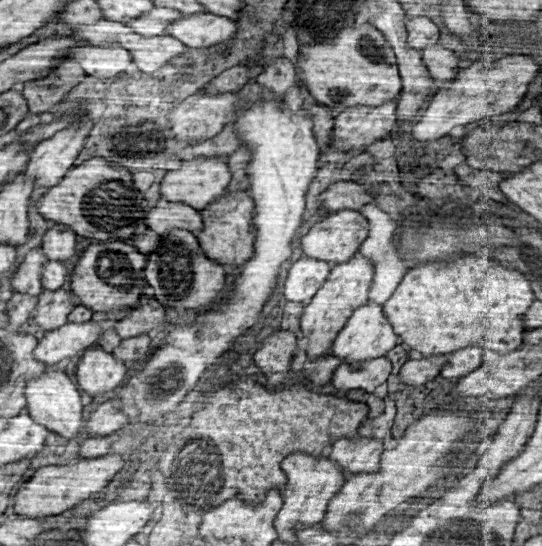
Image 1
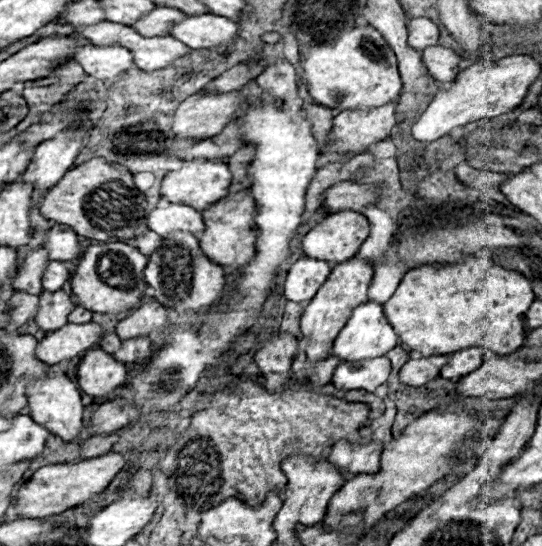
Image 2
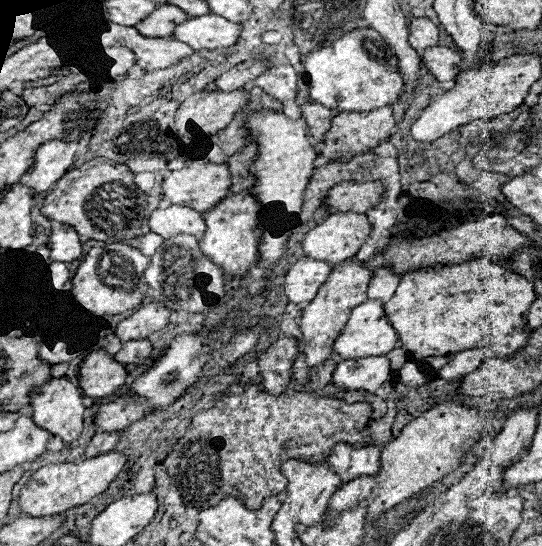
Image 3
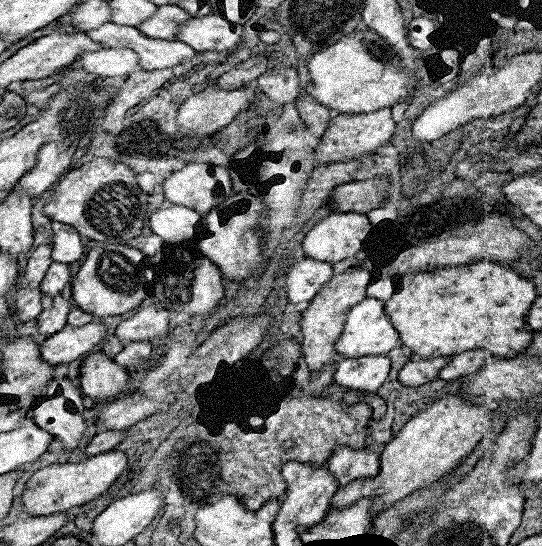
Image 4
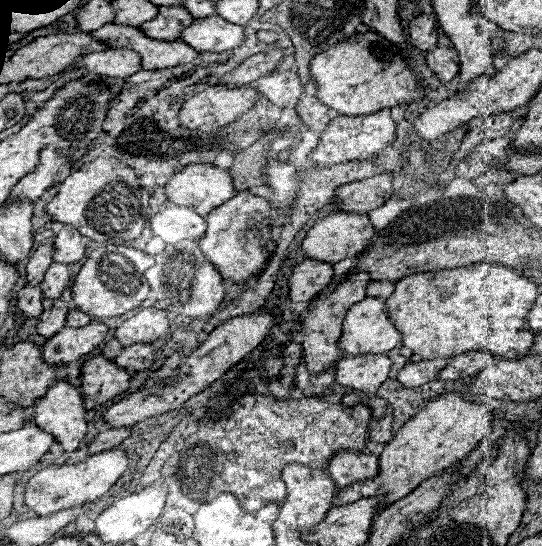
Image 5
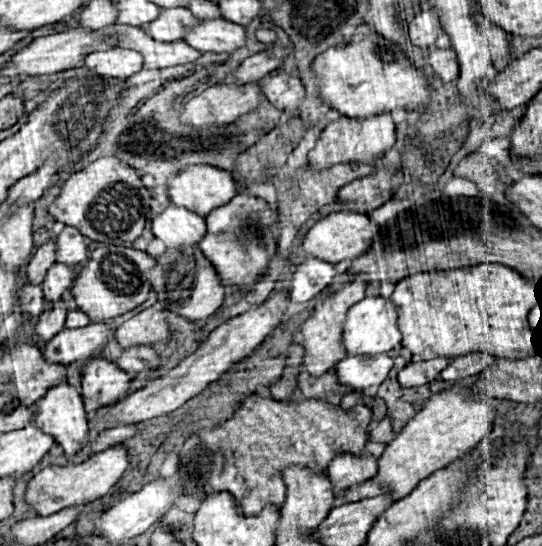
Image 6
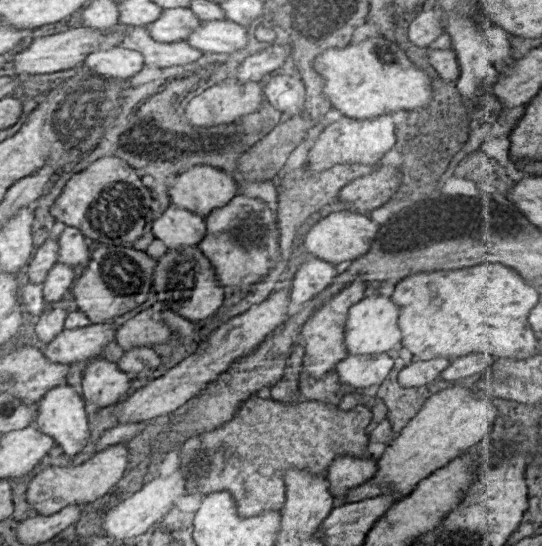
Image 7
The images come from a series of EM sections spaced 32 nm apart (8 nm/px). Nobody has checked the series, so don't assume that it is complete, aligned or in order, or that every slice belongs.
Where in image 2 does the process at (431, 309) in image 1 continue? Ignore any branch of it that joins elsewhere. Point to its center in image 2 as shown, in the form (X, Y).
(440, 309)

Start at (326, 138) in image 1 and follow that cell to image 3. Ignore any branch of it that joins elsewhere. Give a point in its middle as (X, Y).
(319, 117)

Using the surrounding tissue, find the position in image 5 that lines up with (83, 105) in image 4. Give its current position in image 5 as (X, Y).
(83, 105)

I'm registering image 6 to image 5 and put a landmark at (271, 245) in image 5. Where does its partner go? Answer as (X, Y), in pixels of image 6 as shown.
(271, 245)

